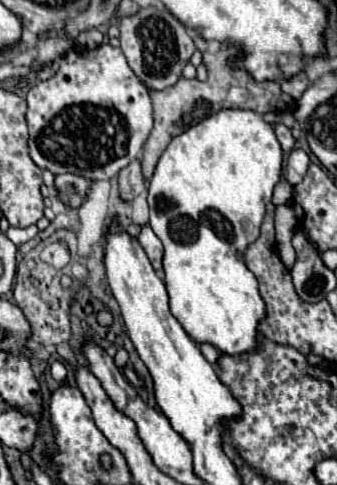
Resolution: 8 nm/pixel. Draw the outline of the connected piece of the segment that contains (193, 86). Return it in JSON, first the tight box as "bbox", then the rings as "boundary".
{"bbox":[142,47,296,179],"boundary":[[[234,47],[220,49],[218,53],[204,53],[204,63],[208,67],[208,79],[198,81],[198,79],[180,79],[176,87],[168,87],[168,91],[156,91],[156,95],[150,93],[152,105],[154,105],[154,129],[144,145],[142,153],[142,167],[144,167],[144,177],[150,179],[162,151],[168,147],[172,137],[184,133],[190,125],[200,123],[212,113],[218,113],[220,109],[226,107],[236,107],[236,109],[252,109],[256,113],[266,113],[266,111],[292,111],[296,107],[296,101],[282,93],[278,81],[262,81],[256,83],[252,75],[240,67],[228,65],[232,57],[236,57],[240,51]]]}

